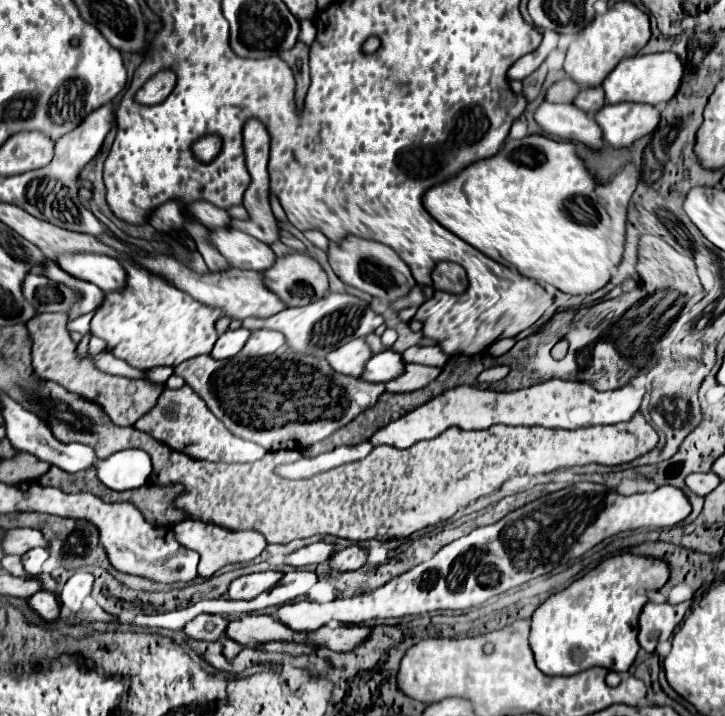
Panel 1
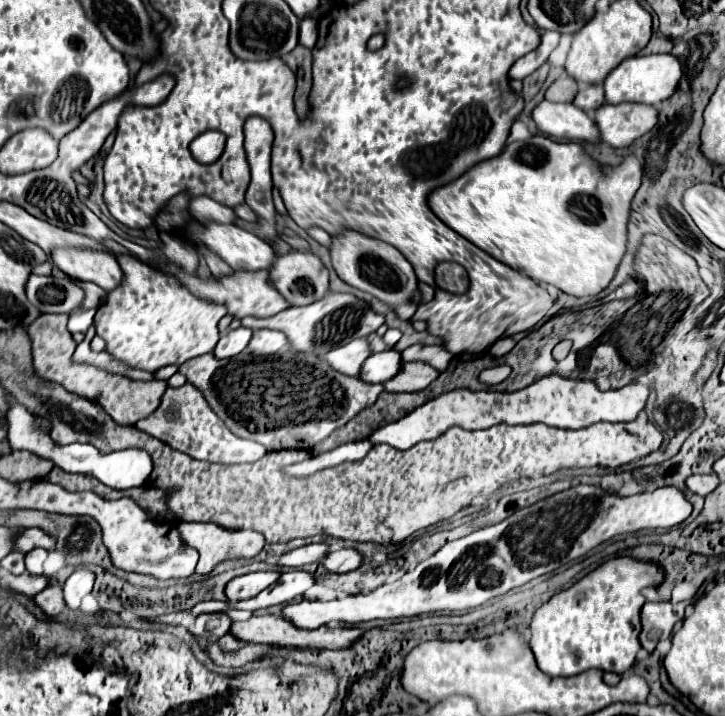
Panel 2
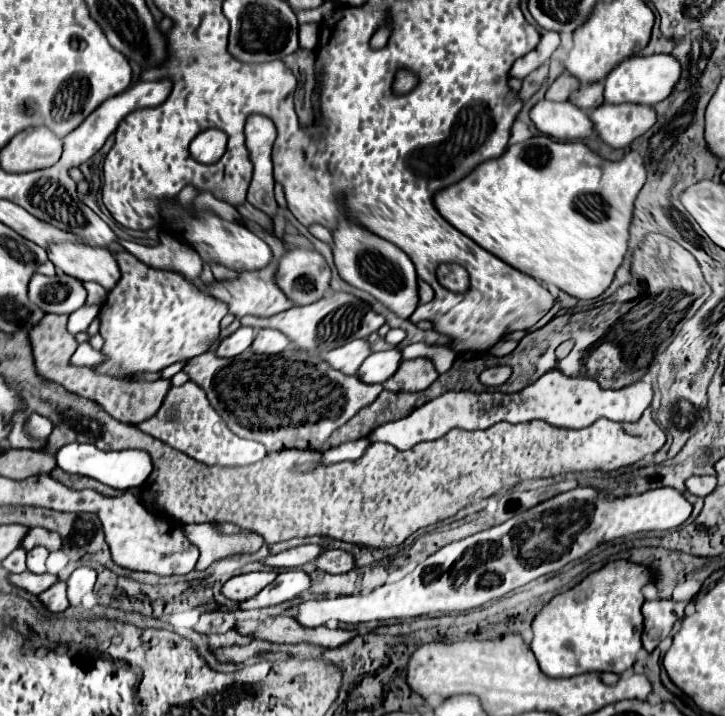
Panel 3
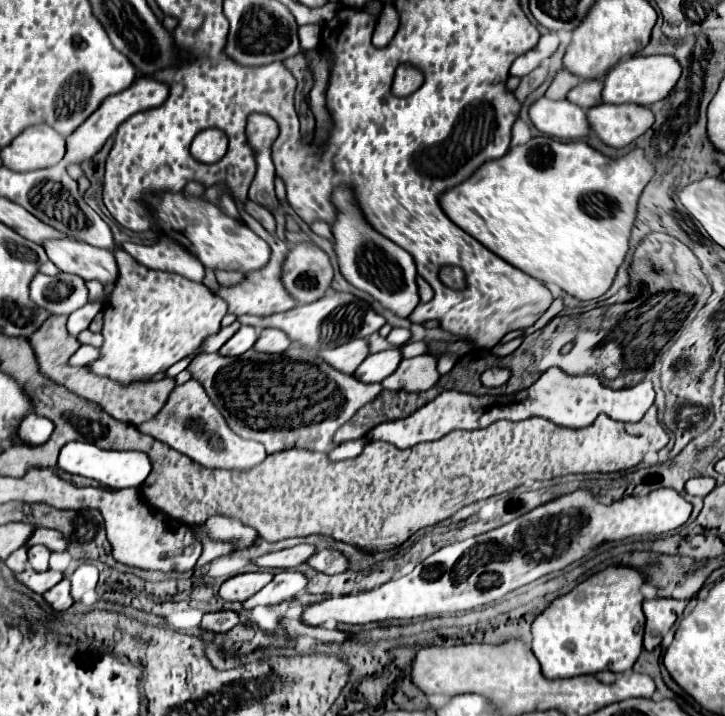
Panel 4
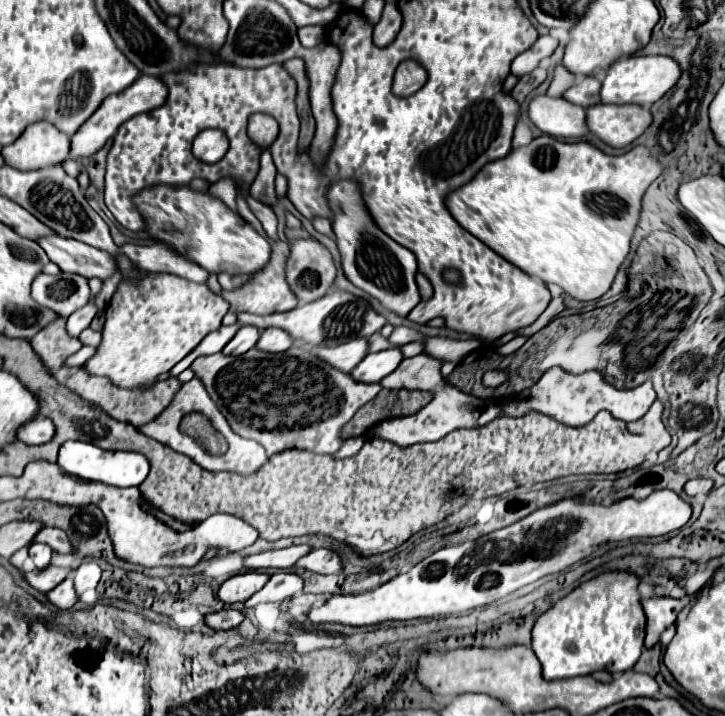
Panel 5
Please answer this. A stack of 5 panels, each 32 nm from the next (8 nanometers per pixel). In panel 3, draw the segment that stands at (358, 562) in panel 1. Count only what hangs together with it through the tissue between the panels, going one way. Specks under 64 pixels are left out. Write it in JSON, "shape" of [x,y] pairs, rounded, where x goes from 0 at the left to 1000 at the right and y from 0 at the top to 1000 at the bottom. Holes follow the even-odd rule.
{"shape":[[[450,768],[441,774],[441,779],[433,782],[433,788],[452,802],[472,802],[491,793],[491,779],[477,768]]]}

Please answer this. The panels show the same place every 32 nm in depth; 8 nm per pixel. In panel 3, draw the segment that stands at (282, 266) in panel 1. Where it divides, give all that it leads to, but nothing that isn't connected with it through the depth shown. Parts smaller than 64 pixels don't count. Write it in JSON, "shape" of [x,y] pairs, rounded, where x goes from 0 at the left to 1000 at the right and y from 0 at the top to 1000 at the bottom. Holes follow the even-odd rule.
{"shape":[[[403,346],[383,363],[381,397],[408,427],[441,419],[455,402],[455,374],[436,349]]]}

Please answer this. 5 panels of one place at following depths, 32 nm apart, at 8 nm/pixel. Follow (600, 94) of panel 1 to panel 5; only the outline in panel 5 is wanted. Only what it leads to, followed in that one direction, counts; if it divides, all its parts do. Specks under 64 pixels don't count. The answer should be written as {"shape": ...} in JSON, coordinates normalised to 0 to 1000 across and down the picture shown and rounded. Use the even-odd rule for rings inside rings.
{"shape":[[[819,106],[803,109],[794,120],[789,120],[781,131],[781,140],[786,140],[789,145],[797,145],[803,151],[814,151],[819,145],[828,142],[828,115]]]}

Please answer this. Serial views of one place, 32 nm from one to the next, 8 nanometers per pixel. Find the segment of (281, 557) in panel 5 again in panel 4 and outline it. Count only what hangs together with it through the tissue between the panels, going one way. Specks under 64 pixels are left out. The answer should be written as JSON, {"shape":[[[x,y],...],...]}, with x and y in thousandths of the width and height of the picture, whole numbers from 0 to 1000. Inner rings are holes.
{"shape":[[[414,760],[414,763],[406,763],[406,765],[386,768],[386,771],[372,771],[367,777],[359,777],[359,779],[348,782],[348,785],[356,788],[356,791],[372,791],[372,793],[386,793],[386,796],[400,796],[400,793],[408,793],[408,791],[419,788],[433,774],[436,774],[436,763]]]}

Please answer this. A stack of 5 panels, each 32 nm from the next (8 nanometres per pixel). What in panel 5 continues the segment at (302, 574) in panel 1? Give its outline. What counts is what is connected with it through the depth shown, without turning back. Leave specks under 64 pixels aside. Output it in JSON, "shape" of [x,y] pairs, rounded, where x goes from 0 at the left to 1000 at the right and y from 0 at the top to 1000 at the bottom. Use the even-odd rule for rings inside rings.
{"shape":[[[383,799],[372,807],[372,813],[353,827],[348,835],[339,838],[339,849],[350,849],[359,841],[389,841],[389,838],[400,838],[408,827],[414,827],[419,818],[417,804],[406,802],[406,799]]]}

